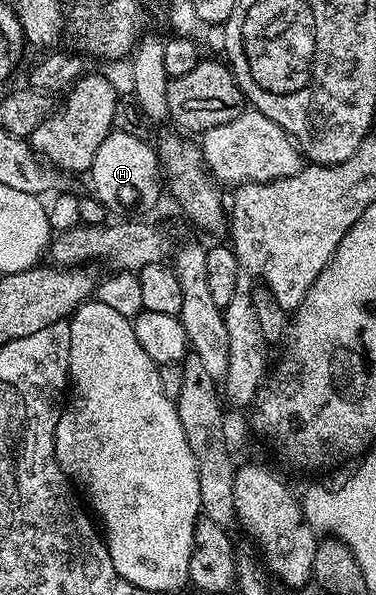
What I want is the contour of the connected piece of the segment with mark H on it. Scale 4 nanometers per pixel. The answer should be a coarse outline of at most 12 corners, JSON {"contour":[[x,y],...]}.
{"contour":[[115,129],[88,177],[107,208],[154,206],[164,194],[157,149]]}

